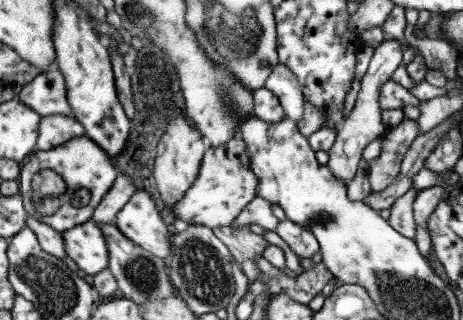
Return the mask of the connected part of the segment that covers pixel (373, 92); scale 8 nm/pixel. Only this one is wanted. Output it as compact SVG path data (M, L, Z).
M386 36L383 43L373 48L373 54L365 75L361 77L360 88L356 95L355 103L349 115L340 123L332 146L326 151L328 160L327 170L331 172L333 178L348 185L357 171L357 164L361 158L363 148L374 139L380 139L388 129L381 122L380 108L378 105L378 94L380 87L391 78L393 72L402 64L403 45L391 36Z

